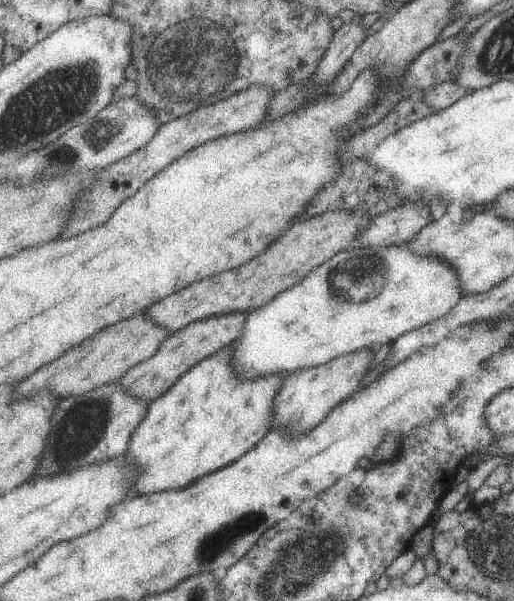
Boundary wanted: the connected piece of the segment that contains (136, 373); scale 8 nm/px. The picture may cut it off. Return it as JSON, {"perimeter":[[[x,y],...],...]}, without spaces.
{"perimeter":[[[229,312],[188,323],[165,338],[165,341],[160,343],[157,351],[149,359],[130,367],[118,382],[128,394],[149,403],[158,395],[165,393],[190,367],[208,355],[213,355],[218,349],[235,342],[243,329],[246,315],[245,312]]]}

